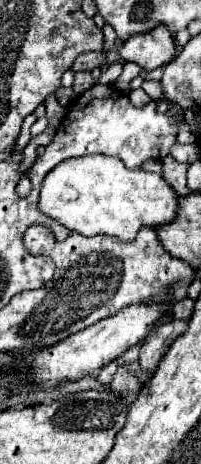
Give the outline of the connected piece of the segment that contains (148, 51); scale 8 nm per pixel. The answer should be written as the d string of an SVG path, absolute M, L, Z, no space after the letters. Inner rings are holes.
M154 28L146 36L134 36L124 40L118 48L120 56L128 62L136 62L144 70L154 70L168 64L176 54L174 38L168 28Z

